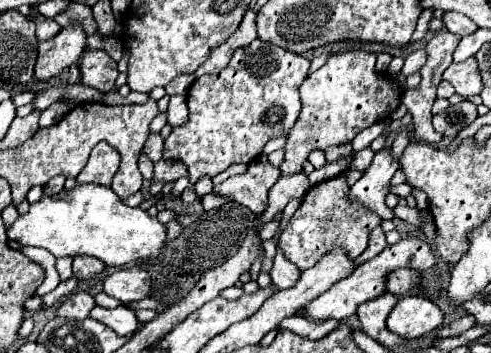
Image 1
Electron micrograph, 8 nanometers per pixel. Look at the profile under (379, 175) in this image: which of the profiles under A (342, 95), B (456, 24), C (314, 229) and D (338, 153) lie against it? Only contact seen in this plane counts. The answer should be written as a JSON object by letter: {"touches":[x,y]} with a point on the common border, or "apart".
{"A":"apart","B":"apart","C":{"touches":[362,204]},"D":"apart"}

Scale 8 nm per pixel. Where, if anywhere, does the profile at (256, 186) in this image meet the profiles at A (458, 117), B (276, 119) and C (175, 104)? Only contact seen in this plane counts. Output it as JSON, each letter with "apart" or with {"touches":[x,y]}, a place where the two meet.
{"A":"apart","B":{"touches":[254,159]},"C":"apart"}

